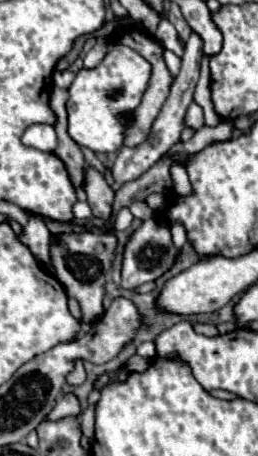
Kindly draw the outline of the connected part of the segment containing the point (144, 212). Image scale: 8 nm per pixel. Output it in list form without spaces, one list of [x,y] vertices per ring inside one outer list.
[[[139,201],[139,203],[133,203],[131,207],[131,213],[137,217],[137,219],[149,219],[151,215],[153,215],[153,211],[151,211],[151,207],[147,207],[147,203],[145,201]]]

